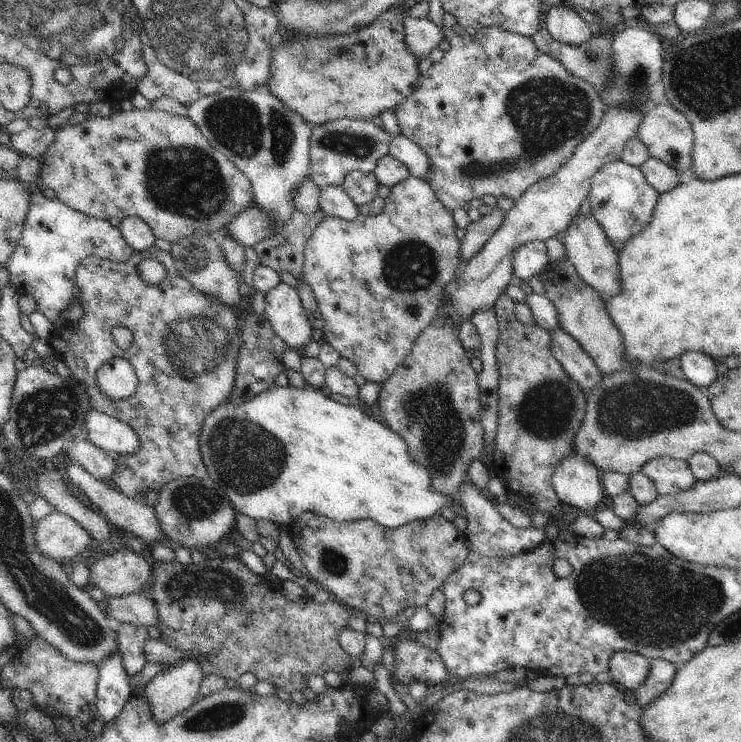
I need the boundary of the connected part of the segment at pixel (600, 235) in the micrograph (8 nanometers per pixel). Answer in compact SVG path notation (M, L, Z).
M577 215L572 218L562 243L566 248L567 260L574 266L574 270L582 278L582 282L586 282L603 298L612 298L612 296L620 294L622 280L620 280L618 254L594 216Z

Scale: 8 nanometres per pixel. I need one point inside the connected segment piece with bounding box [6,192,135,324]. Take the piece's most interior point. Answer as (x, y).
(55, 239)

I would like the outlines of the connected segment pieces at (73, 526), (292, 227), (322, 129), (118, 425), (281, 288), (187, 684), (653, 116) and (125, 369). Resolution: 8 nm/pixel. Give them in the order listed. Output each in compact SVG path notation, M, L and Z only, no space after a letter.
M59 511L34 519L34 540L40 554L64 564L78 556L92 558L88 549L92 536L76 520Z
M320 209L312 216L296 211L286 222L284 232L268 238L253 248L260 258L260 264L276 272L288 272L296 280L303 280L304 250L312 230L326 218Z
M337 119L314 127L310 138L309 175L321 191L326 186L341 186L344 178L354 170L374 173L378 162L388 155L390 140L392 137L385 129L360 119Z
M92 410L86 416L84 427L88 429L88 441L98 449L116 456L136 456L140 450L138 434L120 420L108 414Z
M281 281L265 298L264 315L274 332L286 342L288 348L306 348L312 341L313 328L298 291Z
M181 659L156 674L143 693L154 720L166 724L174 716L190 710L200 699L200 684L204 678L196 660Z
M668 104L652 105L644 114L642 124L636 130L636 137L640 138L650 152L651 158L658 158L666 162L670 168L674 168L678 174L684 174L686 170L692 168L692 148L694 134L690 122L686 120L684 114L672 108Z
M114 354L96 376L100 392L110 400L123 400L136 393L138 378L132 364L126 358Z

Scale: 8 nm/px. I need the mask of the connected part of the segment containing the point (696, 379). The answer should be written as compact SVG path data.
M686 352L679 362L682 376L700 390L706 391L718 376L718 361L702 352Z

